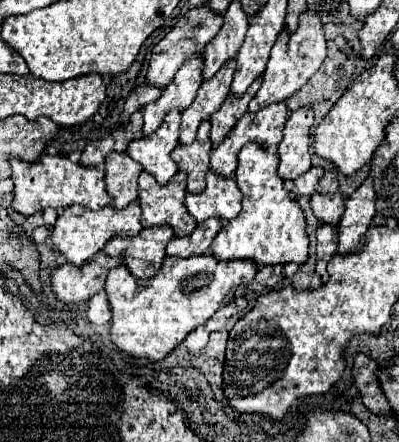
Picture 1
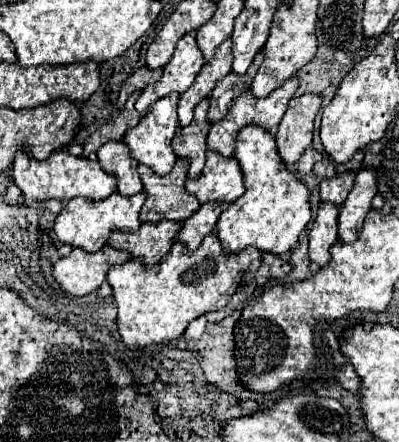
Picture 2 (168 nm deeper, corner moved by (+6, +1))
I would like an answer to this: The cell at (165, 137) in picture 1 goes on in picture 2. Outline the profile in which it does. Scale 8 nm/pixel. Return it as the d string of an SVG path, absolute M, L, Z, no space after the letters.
M171 93L171 95L163 97L163 99L159 99L157 103L151 105L149 113L147 113L145 117L141 117L141 121L139 121L135 127L131 127L131 129L125 133L125 137L123 137L123 141L125 141L125 143L129 145L129 149L131 149L131 155L133 155L139 163L149 165L157 175L169 173L169 171L173 169L175 161L177 161L177 157L175 157L173 149L171 149L171 139L173 139L173 135L175 135L177 129L179 129L179 121L177 121L177 101L179 101L179 93Z

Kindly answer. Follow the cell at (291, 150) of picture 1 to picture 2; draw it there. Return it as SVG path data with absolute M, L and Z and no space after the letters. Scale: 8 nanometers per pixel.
M305 93L291 99L289 109L283 115L279 131L275 135L279 155L285 161L285 165L293 167L301 159L303 151L311 145L313 123L319 109L321 109L321 95Z

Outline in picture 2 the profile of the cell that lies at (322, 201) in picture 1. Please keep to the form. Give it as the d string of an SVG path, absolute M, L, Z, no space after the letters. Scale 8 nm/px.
M345 171L329 179L323 179L321 181L321 201L331 201L335 205L341 205L353 187L353 177L355 177L353 171Z

